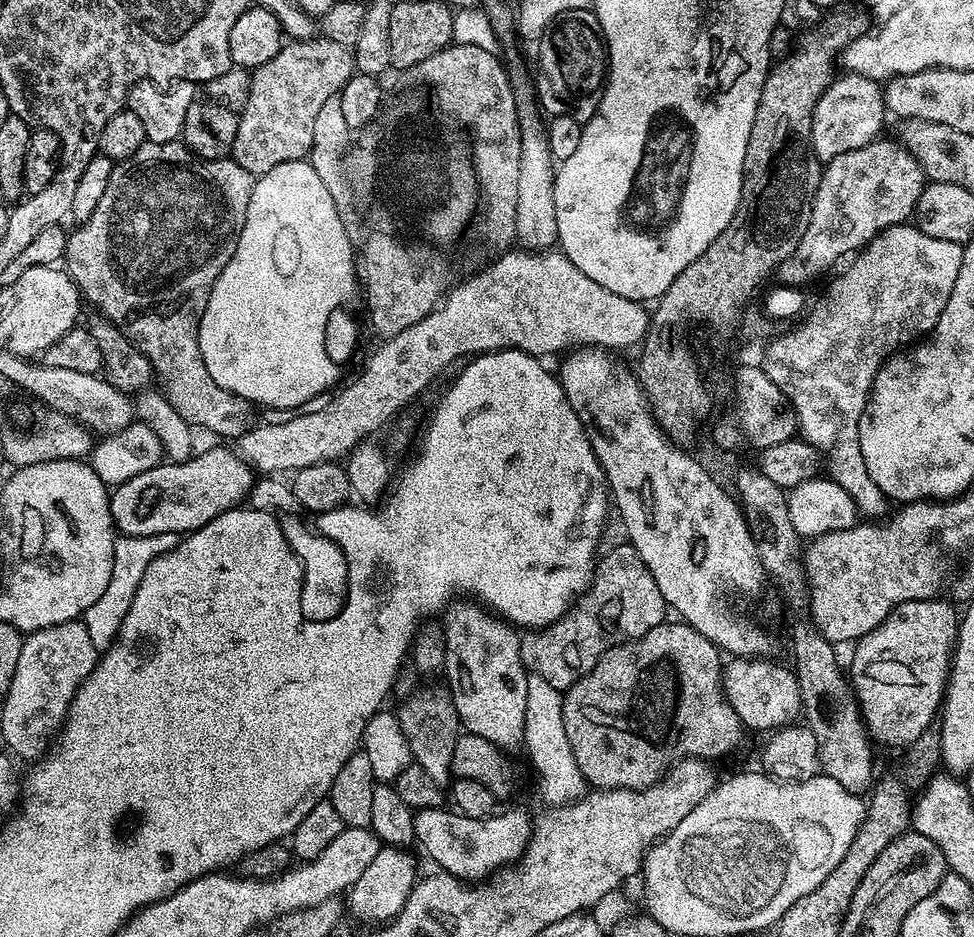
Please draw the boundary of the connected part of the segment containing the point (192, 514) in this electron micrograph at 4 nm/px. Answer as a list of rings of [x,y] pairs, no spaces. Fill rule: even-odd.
[[[212,448],[181,464],[161,462],[111,489],[112,523],[117,533],[126,536],[197,532],[218,518],[220,512],[243,505],[253,483],[253,469],[233,449]]]

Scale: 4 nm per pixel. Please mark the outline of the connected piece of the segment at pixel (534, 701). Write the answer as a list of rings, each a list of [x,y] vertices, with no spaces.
[[[528,676],[526,682],[526,718],[524,719],[523,743],[528,744],[528,752],[536,772],[540,775],[540,796],[548,806],[567,806],[580,799],[586,792],[586,781],[582,770],[578,770],[578,762],[574,762],[574,750],[570,750],[570,738],[566,738],[566,722],[562,722],[562,706],[564,698],[561,689],[550,686],[546,678]]]

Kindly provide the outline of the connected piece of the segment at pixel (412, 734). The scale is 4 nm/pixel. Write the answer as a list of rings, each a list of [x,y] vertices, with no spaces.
[[[447,691],[416,692],[401,706],[398,719],[408,739],[414,763],[426,770],[426,774],[430,774],[430,778],[434,778],[437,784],[447,785],[454,758],[454,742],[462,732],[462,720],[452,705],[451,695]]]

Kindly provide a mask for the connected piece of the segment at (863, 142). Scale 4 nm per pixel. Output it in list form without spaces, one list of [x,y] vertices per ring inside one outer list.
[[[853,74],[833,79],[812,111],[810,139],[814,154],[821,162],[827,162],[838,158],[838,154],[846,154],[846,150],[858,150],[873,143],[881,135],[884,116],[886,109],[881,81]]]

